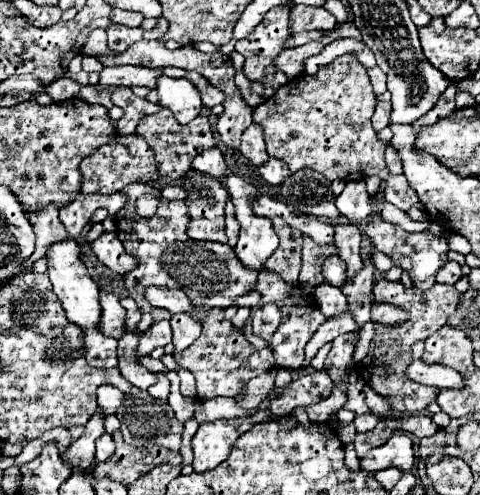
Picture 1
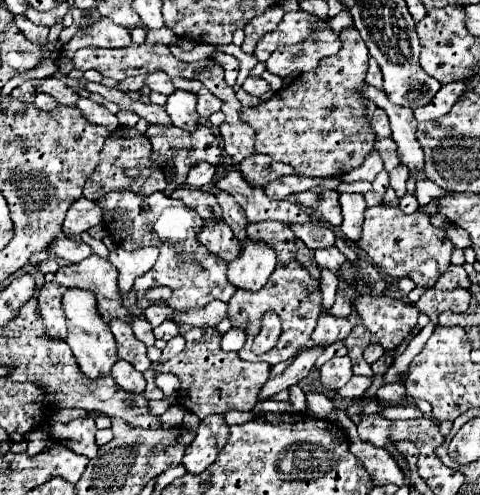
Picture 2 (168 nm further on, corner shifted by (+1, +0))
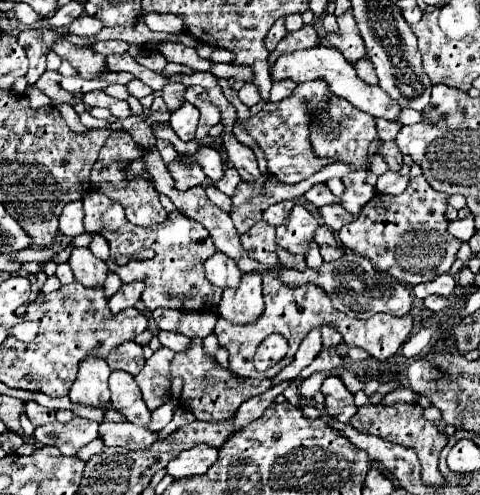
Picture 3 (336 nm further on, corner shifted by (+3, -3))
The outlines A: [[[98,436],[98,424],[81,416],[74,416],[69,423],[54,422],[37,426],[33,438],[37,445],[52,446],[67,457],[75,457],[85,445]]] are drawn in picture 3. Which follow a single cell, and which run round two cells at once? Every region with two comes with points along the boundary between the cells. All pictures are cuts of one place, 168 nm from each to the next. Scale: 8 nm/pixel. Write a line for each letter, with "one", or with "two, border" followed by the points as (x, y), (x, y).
A: one

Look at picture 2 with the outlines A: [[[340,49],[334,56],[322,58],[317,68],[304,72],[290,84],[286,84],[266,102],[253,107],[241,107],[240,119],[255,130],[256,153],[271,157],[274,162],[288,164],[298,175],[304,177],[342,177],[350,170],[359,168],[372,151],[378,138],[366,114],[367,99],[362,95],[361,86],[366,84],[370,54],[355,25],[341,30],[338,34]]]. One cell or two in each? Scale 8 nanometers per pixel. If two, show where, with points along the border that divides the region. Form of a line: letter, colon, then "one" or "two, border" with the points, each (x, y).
A: one

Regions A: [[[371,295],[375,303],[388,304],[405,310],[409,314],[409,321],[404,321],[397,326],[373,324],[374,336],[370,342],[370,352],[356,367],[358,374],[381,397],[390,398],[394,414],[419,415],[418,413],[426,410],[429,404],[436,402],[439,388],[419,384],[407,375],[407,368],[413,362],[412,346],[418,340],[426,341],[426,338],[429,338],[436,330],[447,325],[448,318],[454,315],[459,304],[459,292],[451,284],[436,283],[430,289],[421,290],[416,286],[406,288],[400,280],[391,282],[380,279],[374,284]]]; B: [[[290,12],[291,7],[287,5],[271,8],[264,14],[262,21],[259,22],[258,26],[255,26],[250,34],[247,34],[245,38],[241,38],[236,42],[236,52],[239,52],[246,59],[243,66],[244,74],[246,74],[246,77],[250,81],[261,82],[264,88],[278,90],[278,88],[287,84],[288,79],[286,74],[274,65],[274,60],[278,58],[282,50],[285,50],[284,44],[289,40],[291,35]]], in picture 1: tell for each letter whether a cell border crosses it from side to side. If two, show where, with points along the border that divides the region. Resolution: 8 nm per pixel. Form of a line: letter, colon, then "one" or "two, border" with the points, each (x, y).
A: one
B: one

